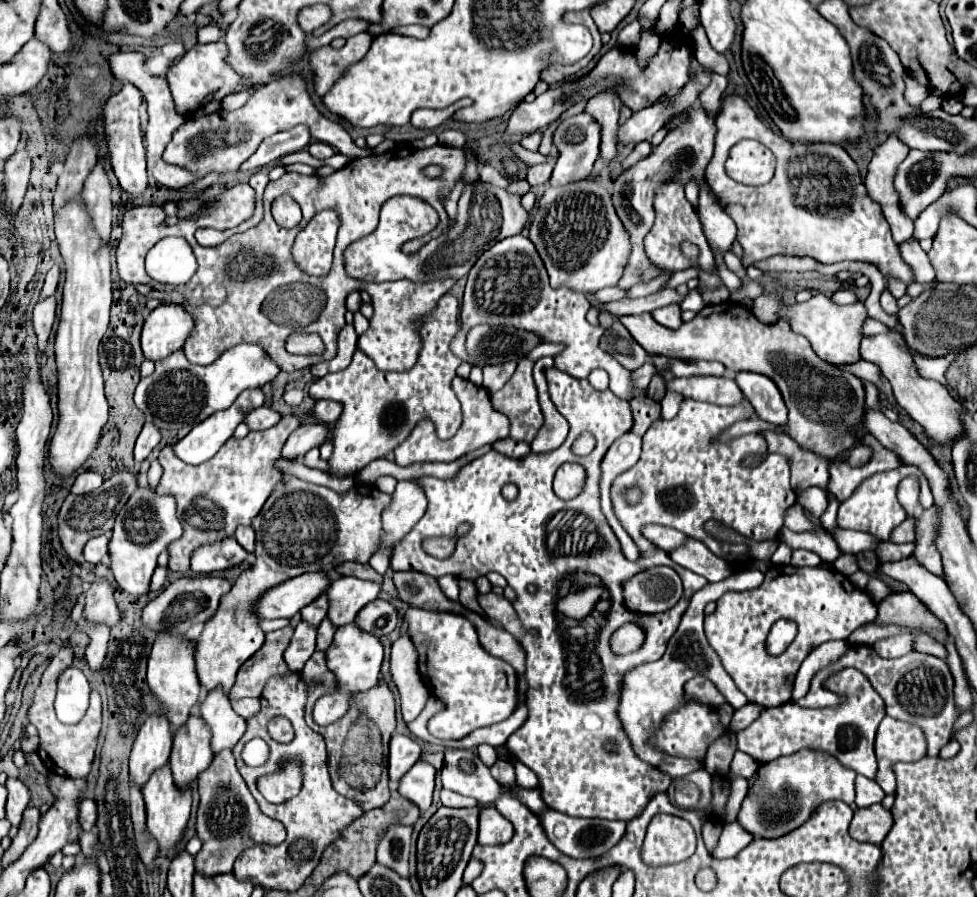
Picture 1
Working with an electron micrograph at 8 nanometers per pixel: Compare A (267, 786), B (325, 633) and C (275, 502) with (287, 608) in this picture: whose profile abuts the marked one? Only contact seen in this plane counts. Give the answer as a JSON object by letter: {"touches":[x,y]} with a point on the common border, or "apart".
{"A":"apart","B":"apart","C":{"touches":[284,582]}}

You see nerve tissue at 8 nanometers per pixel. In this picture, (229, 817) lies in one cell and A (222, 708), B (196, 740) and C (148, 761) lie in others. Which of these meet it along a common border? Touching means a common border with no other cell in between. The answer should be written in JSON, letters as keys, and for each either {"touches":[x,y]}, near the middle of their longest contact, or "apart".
{"A":{"touches":[222,749]},"B":{"touches":[206,767]},"C":"apart"}

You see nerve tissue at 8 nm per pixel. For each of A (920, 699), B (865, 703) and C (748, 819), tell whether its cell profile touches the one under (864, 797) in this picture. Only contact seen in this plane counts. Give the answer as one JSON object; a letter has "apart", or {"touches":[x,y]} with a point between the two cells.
{"A":"apart","B":{"touches":[864,776]},"C":{"touches":[853,788]}}

